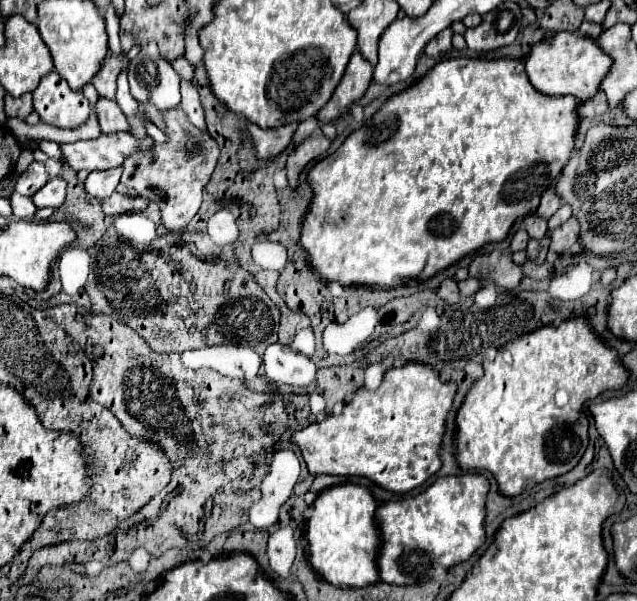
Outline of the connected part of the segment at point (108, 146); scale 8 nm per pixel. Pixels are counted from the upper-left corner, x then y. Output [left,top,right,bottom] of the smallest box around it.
[61,133,153,171]

